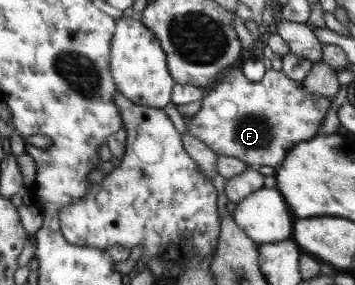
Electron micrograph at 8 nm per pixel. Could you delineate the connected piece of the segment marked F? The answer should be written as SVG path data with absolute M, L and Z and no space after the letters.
M232 67L216 85L212 86L209 93L199 103L199 111L185 123L187 135L194 136L202 141L216 155L236 157L253 171L270 168L276 169L283 163L288 151L301 142L308 142L318 136L317 132L322 127L330 101L316 95L312 100L310 92L301 82L293 80L281 71L266 70L259 81L250 81L243 73L244 70Z

